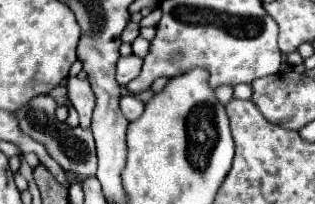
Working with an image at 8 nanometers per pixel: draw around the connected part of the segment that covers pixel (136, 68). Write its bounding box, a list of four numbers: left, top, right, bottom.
[116,53,142,85]

